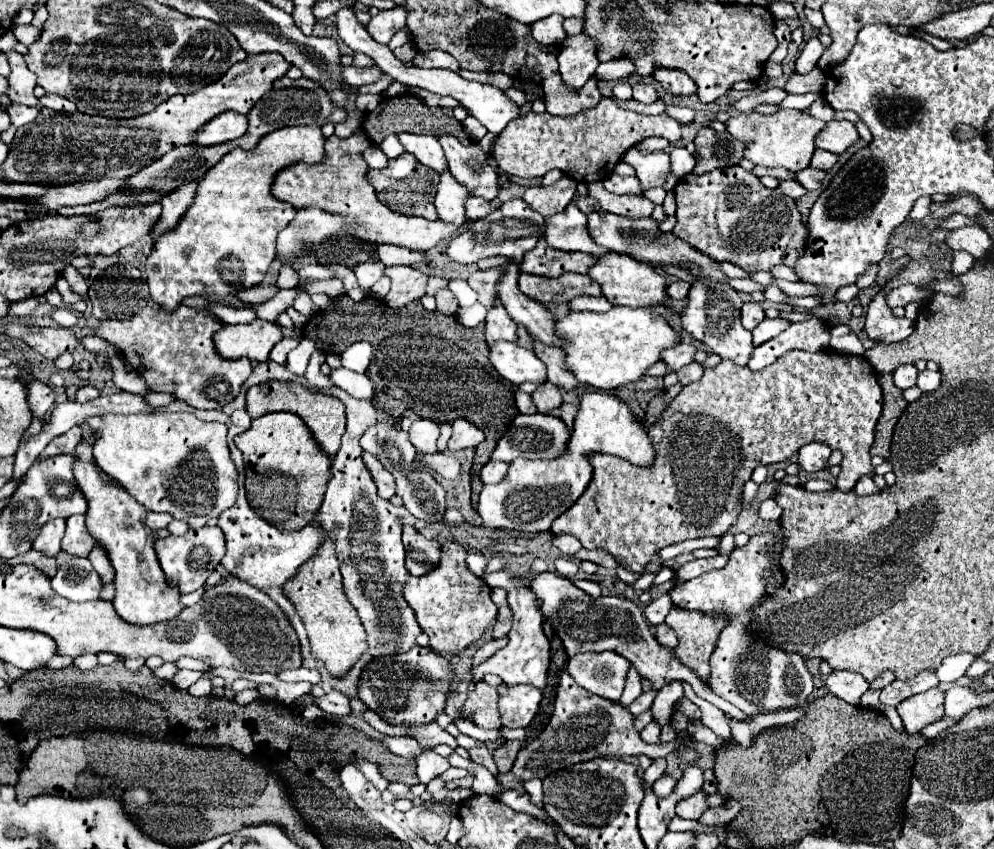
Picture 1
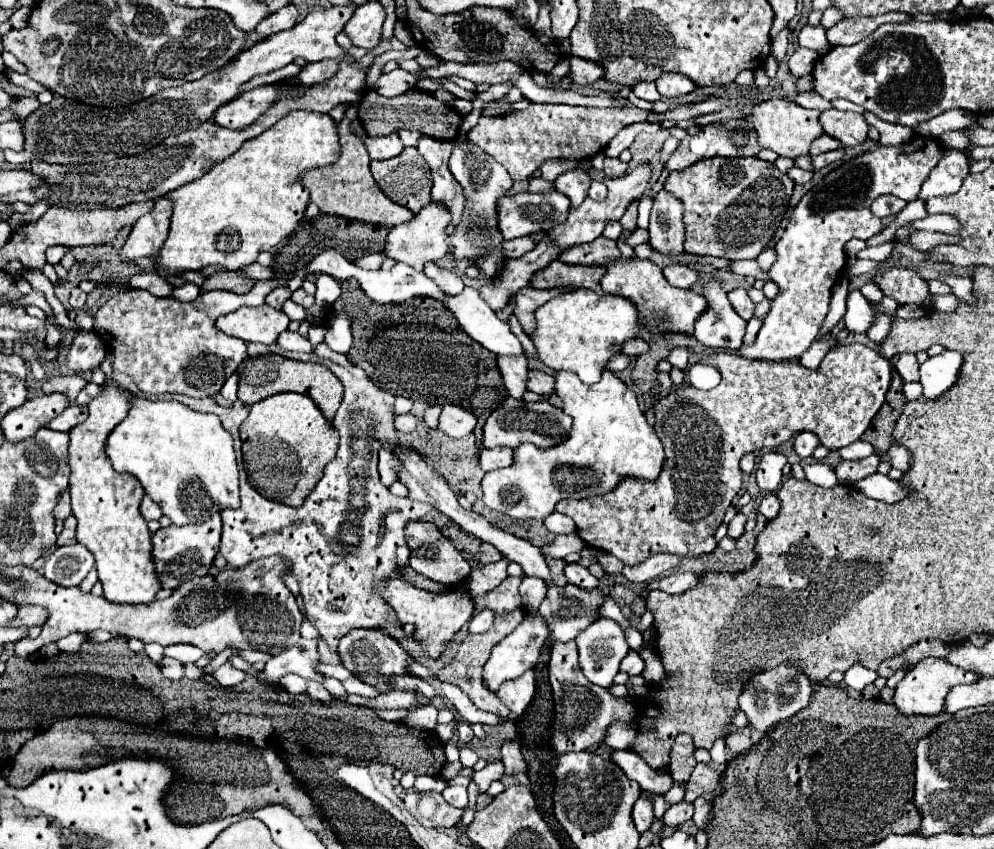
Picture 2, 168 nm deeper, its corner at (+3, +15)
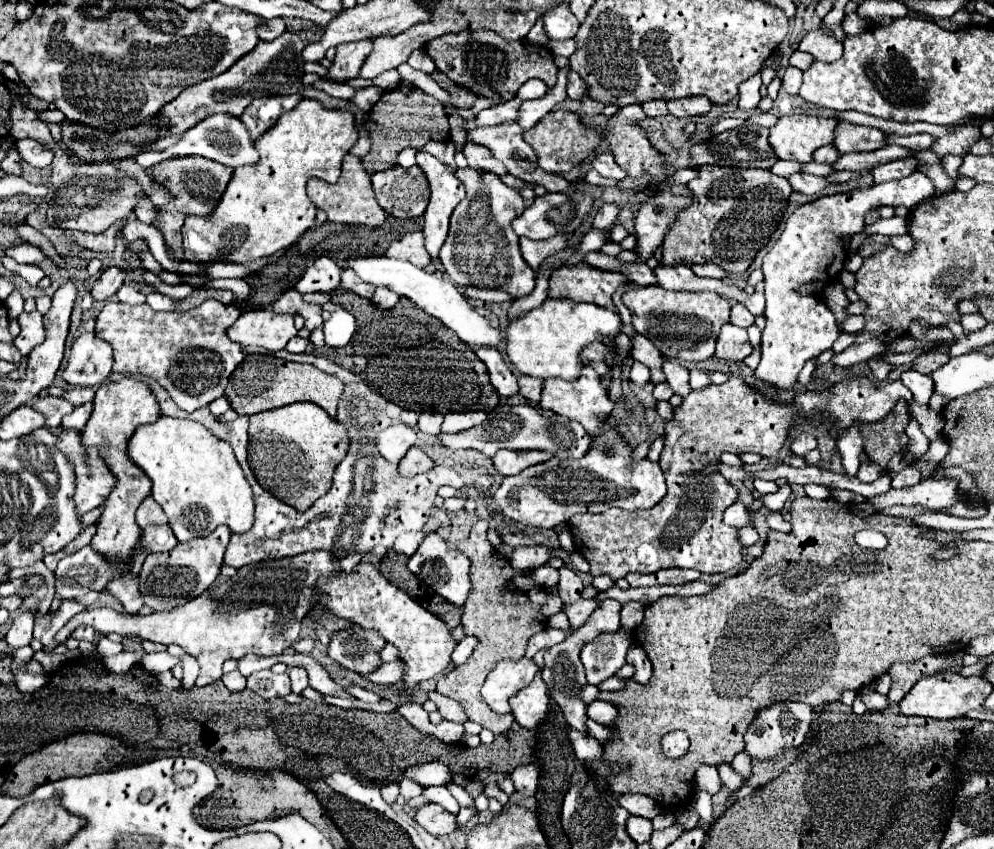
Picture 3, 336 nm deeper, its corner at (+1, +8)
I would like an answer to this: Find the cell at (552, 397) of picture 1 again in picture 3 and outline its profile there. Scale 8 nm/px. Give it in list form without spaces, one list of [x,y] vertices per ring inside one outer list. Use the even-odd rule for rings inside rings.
[[[519,374],[517,384],[519,384],[519,394],[521,394],[521,396],[525,396],[527,400],[531,400],[531,402],[535,402],[535,404],[539,402],[539,398],[541,398],[541,388],[543,388],[543,380],[539,380],[539,378],[529,378],[529,376]]]

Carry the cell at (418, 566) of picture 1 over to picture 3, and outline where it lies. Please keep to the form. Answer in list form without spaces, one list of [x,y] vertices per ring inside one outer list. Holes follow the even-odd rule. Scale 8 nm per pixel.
[[[427,534],[427,538],[417,548],[417,552],[409,558],[407,566],[421,582],[425,582],[429,588],[439,592],[439,596],[443,596],[447,602],[455,604],[457,608],[465,604],[465,598],[469,594],[469,588],[471,588],[469,558],[463,552],[449,548],[447,542],[439,534]]]

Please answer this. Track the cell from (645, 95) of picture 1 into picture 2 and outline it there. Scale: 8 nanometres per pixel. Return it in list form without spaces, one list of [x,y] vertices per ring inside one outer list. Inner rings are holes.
[[[643,81],[641,85],[635,85],[635,87],[633,87],[633,93],[635,93],[639,99],[647,99],[647,101],[657,101],[657,99],[661,99],[655,83],[647,83],[647,81]]]

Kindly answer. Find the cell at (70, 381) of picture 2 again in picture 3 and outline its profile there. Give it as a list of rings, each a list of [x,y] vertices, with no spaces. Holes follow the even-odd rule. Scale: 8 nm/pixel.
[[[45,396],[45,398],[39,398],[33,404],[33,410],[41,412],[45,416],[45,426],[53,430],[53,428],[59,428],[61,418],[73,410],[73,404],[67,402],[67,400],[63,400],[63,398]]]

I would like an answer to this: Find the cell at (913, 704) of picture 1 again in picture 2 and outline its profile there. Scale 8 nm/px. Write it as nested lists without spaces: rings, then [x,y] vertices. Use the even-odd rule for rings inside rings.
[[[927,657],[927,659],[919,661],[913,669],[907,671],[903,681],[895,689],[895,699],[893,701],[899,709],[899,713],[903,713],[905,717],[911,717],[911,715],[937,715],[937,713],[943,711],[943,701],[945,701],[945,695],[951,687],[961,685],[961,683],[975,683],[975,681],[977,681],[975,673],[969,673],[961,667],[955,667],[955,665],[947,663],[945,659]]]

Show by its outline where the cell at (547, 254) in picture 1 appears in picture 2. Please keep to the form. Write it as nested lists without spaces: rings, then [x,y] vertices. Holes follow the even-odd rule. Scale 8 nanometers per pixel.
[[[601,235],[597,237],[597,241],[585,245],[571,245],[571,249],[565,249],[565,253],[561,253],[559,261],[581,263],[581,265],[605,265],[607,261],[617,257],[621,257],[617,243]]]

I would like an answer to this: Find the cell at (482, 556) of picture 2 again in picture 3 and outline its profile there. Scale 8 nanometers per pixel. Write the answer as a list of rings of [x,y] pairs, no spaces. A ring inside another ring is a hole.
[[[471,534],[467,540],[457,544],[457,550],[467,554],[471,560],[471,592],[467,596],[465,608],[463,608],[463,620],[461,626],[465,634],[471,634],[477,638],[477,646],[473,648],[471,658],[467,664],[443,674],[437,680],[437,692],[445,694],[453,700],[457,700],[471,722],[481,724],[483,728],[489,728],[493,734],[503,734],[511,728],[513,722],[507,718],[491,712],[487,706],[483,706],[479,688],[483,686],[487,674],[491,668],[501,660],[519,660],[527,648],[527,640],[543,630],[547,626],[547,618],[541,614],[539,606],[531,606],[543,600],[531,600],[529,590],[537,584],[533,582],[533,568],[529,570],[513,570],[507,558],[499,558],[499,552],[493,550],[485,534]]]

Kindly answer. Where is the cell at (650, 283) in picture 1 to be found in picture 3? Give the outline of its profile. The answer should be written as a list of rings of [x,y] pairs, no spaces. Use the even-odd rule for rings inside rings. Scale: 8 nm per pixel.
[[[635,286],[623,294],[623,304],[631,310],[631,324],[633,328],[643,334],[647,340],[651,340],[663,356],[669,358],[679,358],[679,360],[693,360],[701,362],[713,356],[715,352],[715,340],[719,338],[719,328],[729,322],[729,300],[715,294],[715,292],[671,292],[671,290],[661,290],[659,286]]]

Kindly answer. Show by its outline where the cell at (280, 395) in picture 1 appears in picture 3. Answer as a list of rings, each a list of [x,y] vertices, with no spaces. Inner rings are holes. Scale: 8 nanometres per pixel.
[[[249,354],[239,368],[231,374],[231,380],[225,388],[225,396],[231,404],[231,408],[237,414],[257,414],[265,412],[271,408],[287,406],[293,402],[315,402],[321,406],[331,418],[335,418],[337,404],[343,392],[343,384],[331,376],[321,372],[315,366],[309,364],[297,364],[297,362],[287,362],[281,358],[275,358],[271,354]]]

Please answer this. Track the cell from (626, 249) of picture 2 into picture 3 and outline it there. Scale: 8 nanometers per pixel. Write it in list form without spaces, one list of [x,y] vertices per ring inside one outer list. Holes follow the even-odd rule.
[[[619,288],[615,294],[613,294],[613,302],[615,307],[618,310],[618,314],[621,318],[621,321],[624,325],[631,324],[631,312],[625,305],[623,304],[622,300],[620,300],[622,294],[625,292],[625,288]]]

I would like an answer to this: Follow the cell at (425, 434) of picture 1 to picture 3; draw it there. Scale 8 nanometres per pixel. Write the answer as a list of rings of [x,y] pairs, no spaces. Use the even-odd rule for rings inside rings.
[[[405,424],[389,426],[377,436],[375,444],[385,460],[399,464],[401,458],[407,454],[407,450],[415,444],[415,430]]]

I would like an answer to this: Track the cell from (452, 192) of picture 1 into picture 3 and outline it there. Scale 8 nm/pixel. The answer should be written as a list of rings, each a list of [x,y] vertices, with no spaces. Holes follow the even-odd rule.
[[[417,230],[417,232],[411,232],[411,234],[405,234],[401,240],[393,242],[385,256],[389,258],[401,258],[401,260],[407,260],[419,268],[425,268],[427,264],[431,264],[431,258],[427,254],[427,250],[423,248],[423,232]]]

